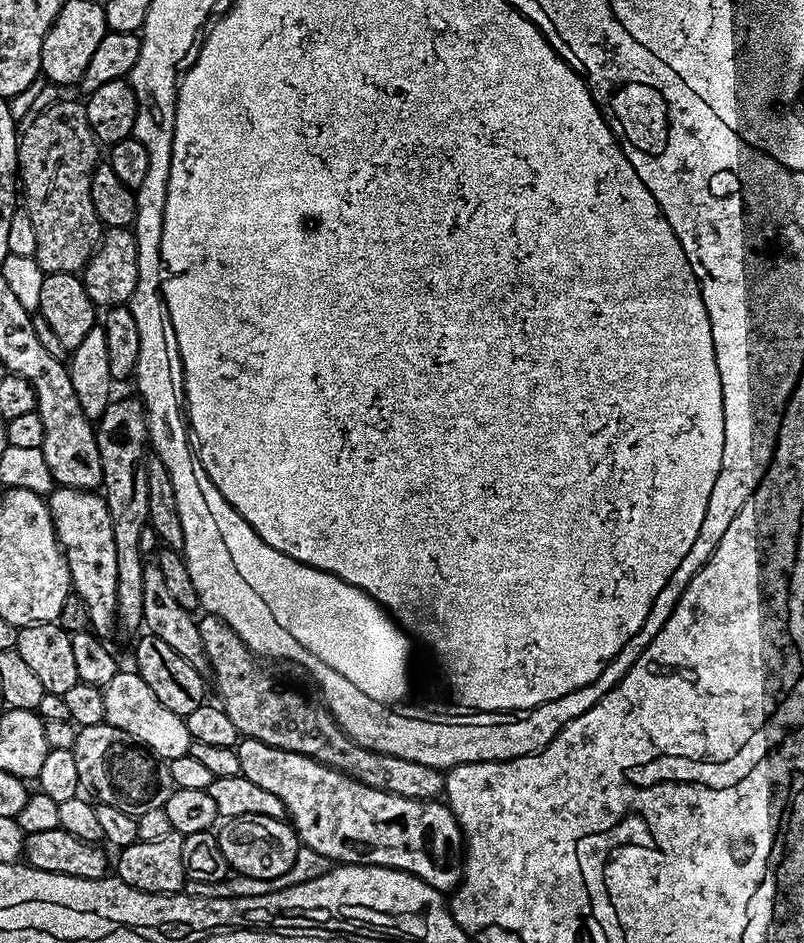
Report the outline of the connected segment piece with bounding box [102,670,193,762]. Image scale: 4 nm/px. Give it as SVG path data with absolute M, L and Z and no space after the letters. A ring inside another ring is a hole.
M117 671L116 679L111 680L108 687L103 689L104 714L107 723L125 732L130 739L147 748L161 761L167 762L188 755L193 739L190 730L186 730L184 717L174 714L174 710L166 710L166 706L158 702L154 690L150 690L150 686L134 678L131 671L128 672ZM120 684L128 685L120 688Z

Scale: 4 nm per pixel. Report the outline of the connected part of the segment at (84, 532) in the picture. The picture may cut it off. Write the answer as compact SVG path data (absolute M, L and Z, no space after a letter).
M53 487L47 497L50 518L64 550L70 570L72 592L79 595L89 612L91 631L108 638L117 627L116 591L118 590L118 558L114 554L114 530L110 526L110 510L99 491L87 488Z

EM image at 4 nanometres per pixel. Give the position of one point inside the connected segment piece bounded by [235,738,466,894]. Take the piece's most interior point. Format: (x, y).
(348, 822)

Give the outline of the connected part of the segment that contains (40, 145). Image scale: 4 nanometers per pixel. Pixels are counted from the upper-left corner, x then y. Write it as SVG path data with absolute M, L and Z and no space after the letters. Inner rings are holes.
M60 98L48 109L33 115L19 133L16 150L18 184L22 189L23 207L30 222L34 222L34 238L38 241L35 258L46 274L79 273L92 257L96 245L100 243L102 225L98 214L94 214L94 202L90 199L90 178L101 159L100 151L101 145L90 130L90 122L86 118L86 110L81 101Z

